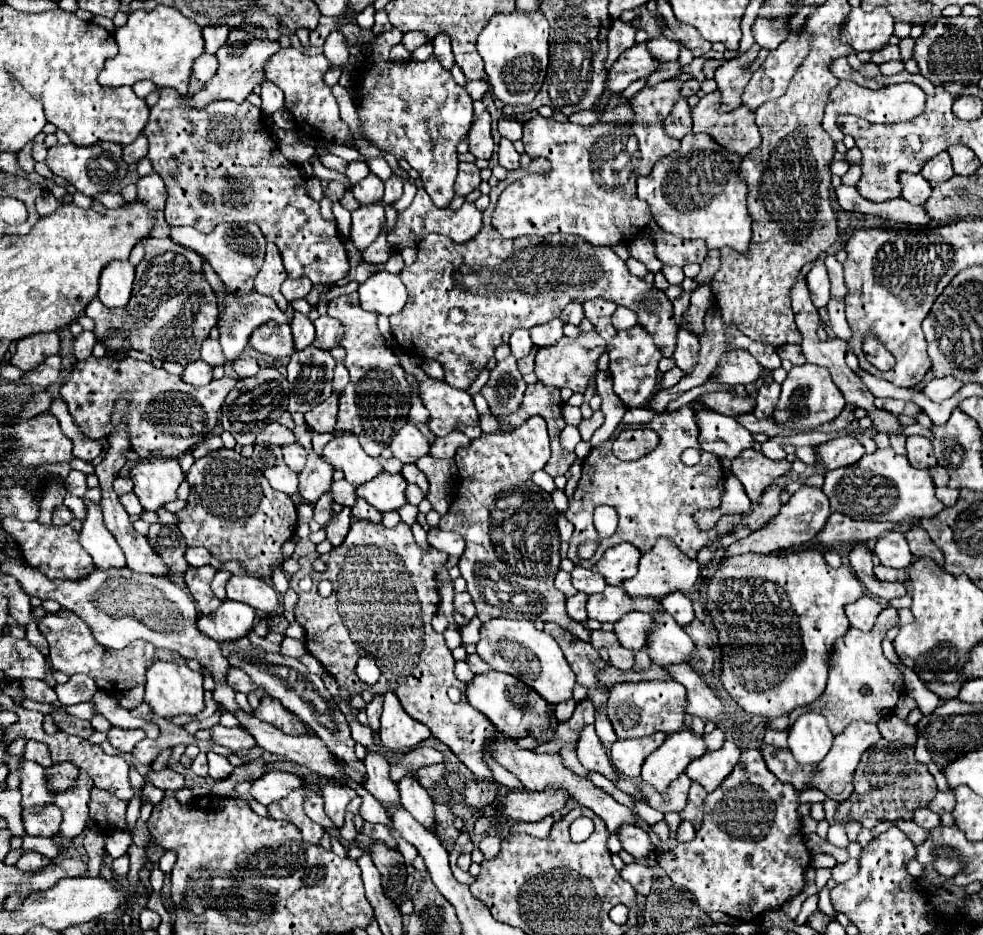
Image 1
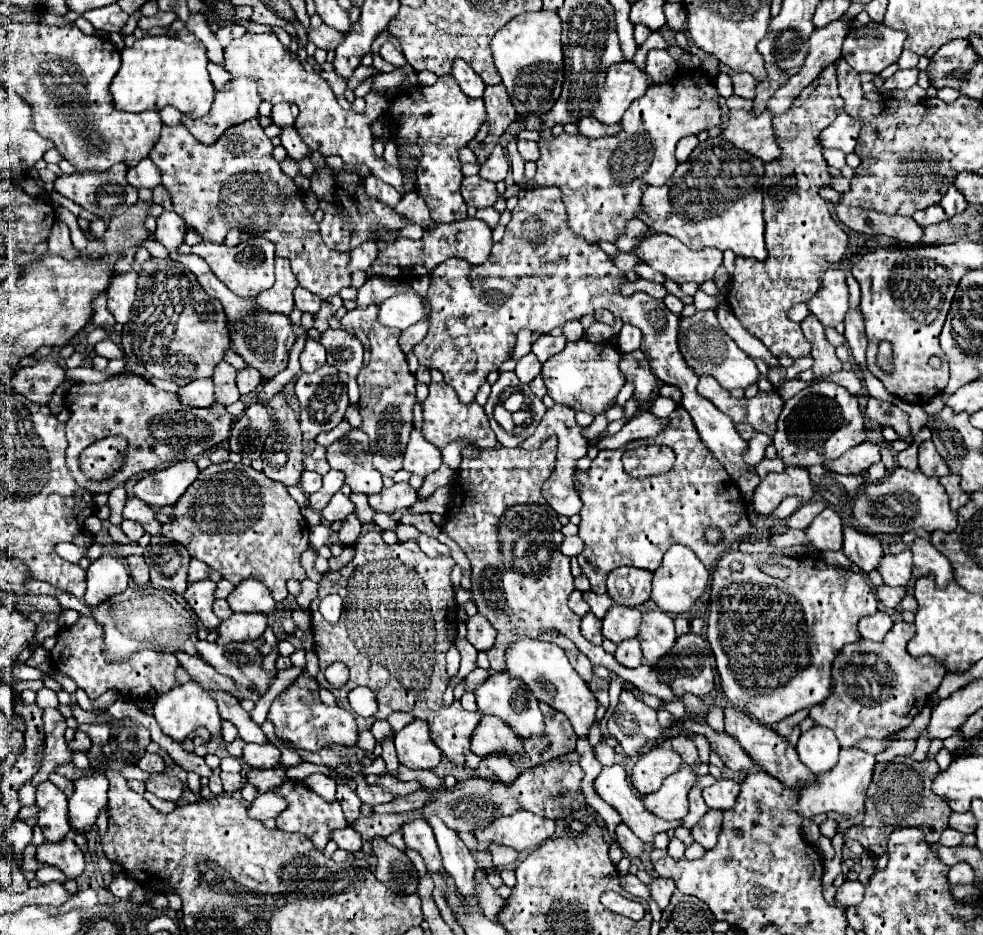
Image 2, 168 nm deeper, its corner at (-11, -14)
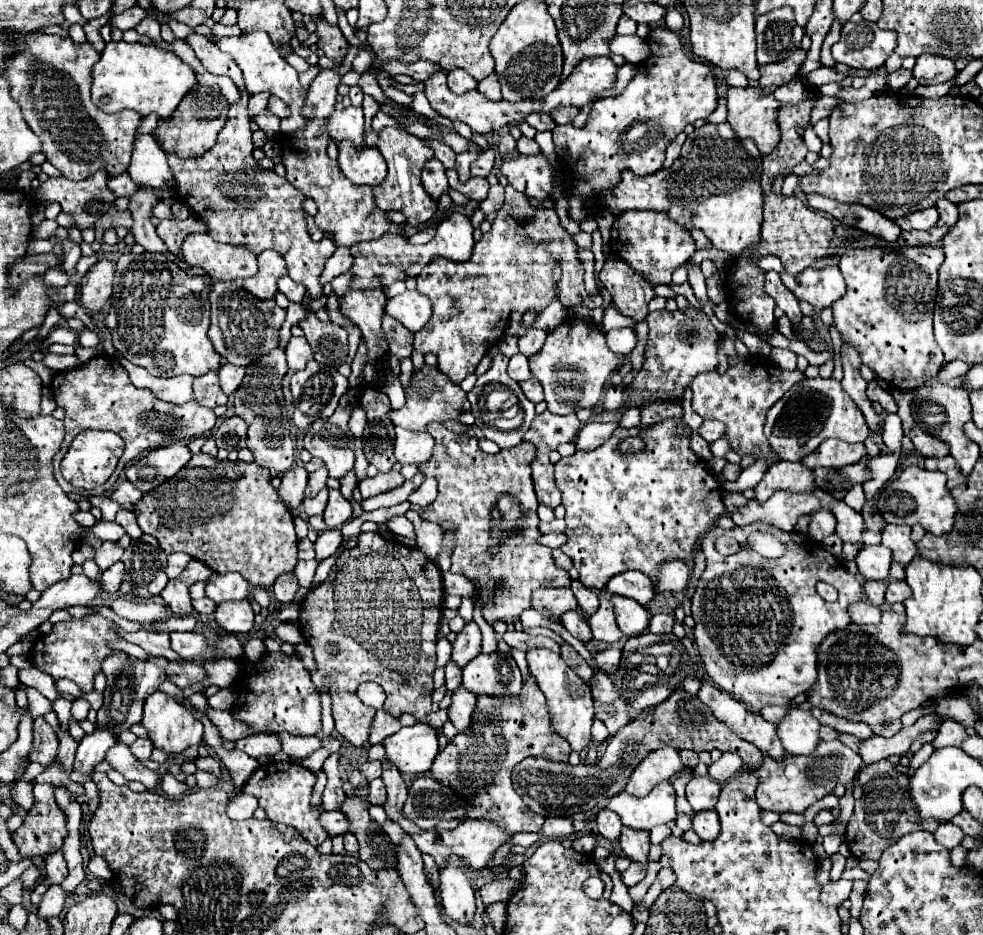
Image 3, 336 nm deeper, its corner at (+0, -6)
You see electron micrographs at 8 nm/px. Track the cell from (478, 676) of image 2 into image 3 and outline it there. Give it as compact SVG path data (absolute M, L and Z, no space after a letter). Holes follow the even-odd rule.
M453 662L445 664L445 688L447 690L457 690L461 686L461 670L453 666Z

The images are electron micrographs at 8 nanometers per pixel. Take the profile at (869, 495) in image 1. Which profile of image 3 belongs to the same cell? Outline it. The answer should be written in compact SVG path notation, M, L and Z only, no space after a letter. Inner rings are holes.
M907 466L897 474L895 480L885 484L885 490L881 490L877 498L877 508L889 524L921 524L927 532L935 536L947 534L953 530L959 506L945 484L947 476L943 472L929 472L919 466Z

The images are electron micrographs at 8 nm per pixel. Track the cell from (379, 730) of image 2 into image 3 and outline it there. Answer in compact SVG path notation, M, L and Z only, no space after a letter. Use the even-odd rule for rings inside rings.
M377 710L377 716L375 716L375 722L373 722L373 728L371 728L369 742L371 744L379 744L387 736L395 734L399 728L401 728L401 724L399 724L397 718L393 718L391 714L387 714L385 710Z

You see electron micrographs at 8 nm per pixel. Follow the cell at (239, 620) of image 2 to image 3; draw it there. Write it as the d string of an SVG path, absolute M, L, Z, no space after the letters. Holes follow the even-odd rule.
M247 600L225 602L225 604L219 604L215 610L217 624L231 634L249 632L253 628L253 618L255 618L255 612Z

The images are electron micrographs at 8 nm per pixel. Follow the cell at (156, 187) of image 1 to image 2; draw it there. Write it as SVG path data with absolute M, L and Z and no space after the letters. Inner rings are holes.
M164 210L158 218L156 218L158 226L154 232L154 238L170 252L176 250L182 240L184 240L184 232L186 232L186 224L184 220L174 212L174 210Z

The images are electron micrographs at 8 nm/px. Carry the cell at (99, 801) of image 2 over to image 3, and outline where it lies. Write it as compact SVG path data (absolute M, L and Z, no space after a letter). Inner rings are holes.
M95 728L93 734L85 734L79 742L77 754L75 754L75 766L73 770L79 774L91 774L93 766L103 760L105 752L115 744L115 734L111 730Z

